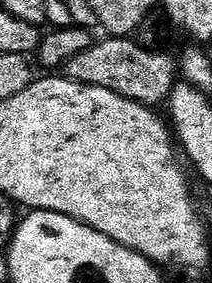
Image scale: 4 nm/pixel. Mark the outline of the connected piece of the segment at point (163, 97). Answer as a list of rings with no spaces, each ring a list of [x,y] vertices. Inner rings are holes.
[[[105,40],[109,42],[94,41],[87,52],[79,52],[79,56],[73,56],[69,63],[63,68],[64,77],[70,78],[72,82],[87,84],[95,88],[107,88],[124,98],[130,98],[132,102],[138,102],[140,106],[157,108],[157,105],[168,103],[173,87],[179,82],[179,66],[176,61],[168,58],[168,53],[156,50],[145,50],[138,46],[133,40]]]

